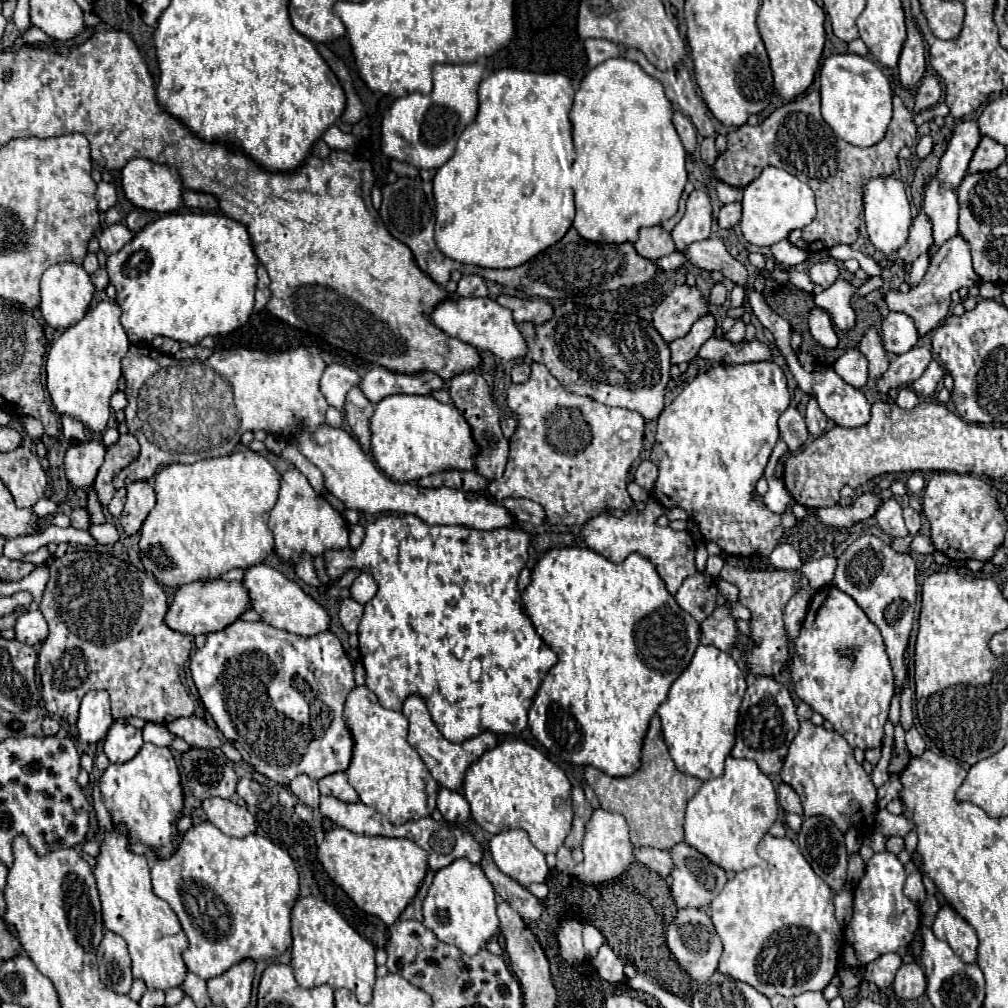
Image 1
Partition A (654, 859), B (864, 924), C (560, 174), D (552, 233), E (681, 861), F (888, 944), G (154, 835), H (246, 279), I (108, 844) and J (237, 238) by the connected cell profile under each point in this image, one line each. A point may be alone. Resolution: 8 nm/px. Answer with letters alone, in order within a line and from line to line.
A
B F
C D
E
G
H J
I

